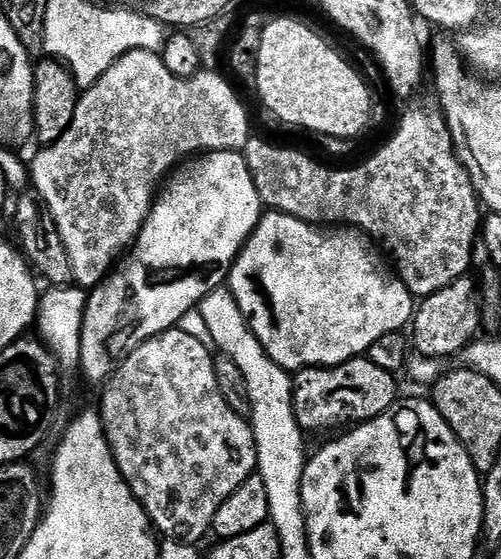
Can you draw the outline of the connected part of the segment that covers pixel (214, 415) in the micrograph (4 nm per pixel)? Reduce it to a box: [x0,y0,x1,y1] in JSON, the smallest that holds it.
[100,329,258,541]

